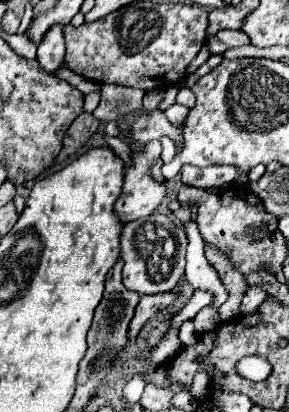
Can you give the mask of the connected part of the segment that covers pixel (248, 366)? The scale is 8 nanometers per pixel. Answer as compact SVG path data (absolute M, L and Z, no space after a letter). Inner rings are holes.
M243 356L237 362L235 372L241 374L243 378L253 380L253 382L261 382L269 376L271 364L269 364L269 360L263 360L263 356Z

